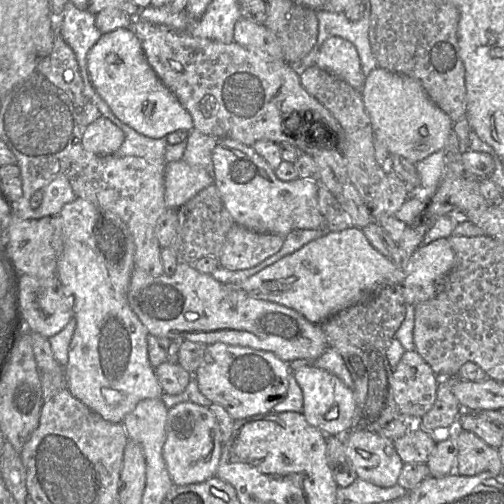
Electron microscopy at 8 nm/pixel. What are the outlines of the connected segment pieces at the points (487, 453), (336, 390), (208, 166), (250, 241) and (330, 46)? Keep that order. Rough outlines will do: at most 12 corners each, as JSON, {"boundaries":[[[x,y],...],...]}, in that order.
{"boundaries":[[[463,429],[450,436],[454,472],[501,473],[498,449]],[[313,365],[292,372],[306,421],[344,436],[355,412],[353,390]],[[193,129],[182,160],[213,176],[212,151],[218,139]],[[235,223],[218,257],[231,271],[276,254],[284,238]],[[331,36],[315,66],[361,90],[365,76],[356,47]]]}

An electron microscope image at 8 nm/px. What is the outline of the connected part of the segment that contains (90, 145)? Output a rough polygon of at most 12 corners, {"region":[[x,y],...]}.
{"region":[[100,116],[84,129],[81,144],[93,154],[120,148],[123,131]]}

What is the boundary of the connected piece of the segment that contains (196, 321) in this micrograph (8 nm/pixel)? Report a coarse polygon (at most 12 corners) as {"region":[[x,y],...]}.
{"region":[[193,265],[135,268],[150,335],[222,342],[290,363],[328,348],[321,324]]}

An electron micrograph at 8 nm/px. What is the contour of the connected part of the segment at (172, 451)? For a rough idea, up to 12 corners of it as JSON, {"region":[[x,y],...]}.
{"region":[[209,407],[168,409],[163,458],[174,485],[216,476],[220,425]]}

